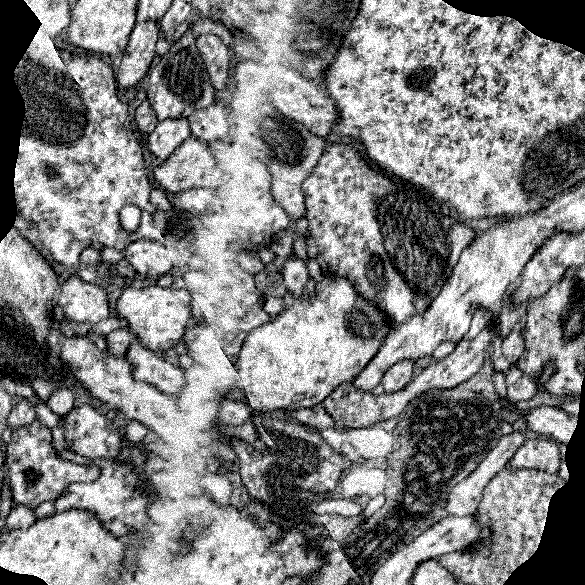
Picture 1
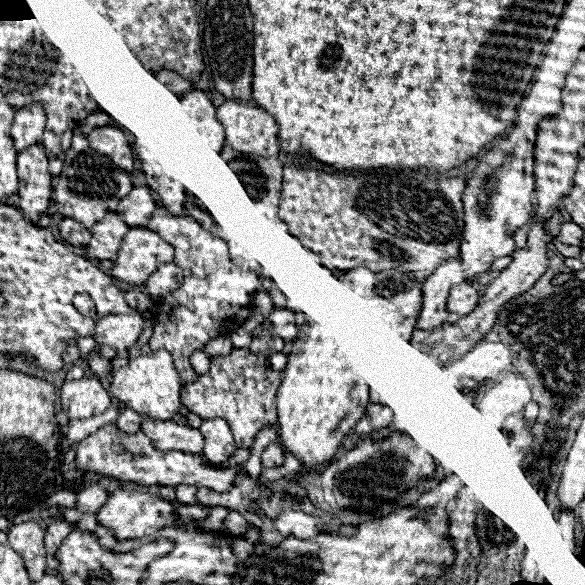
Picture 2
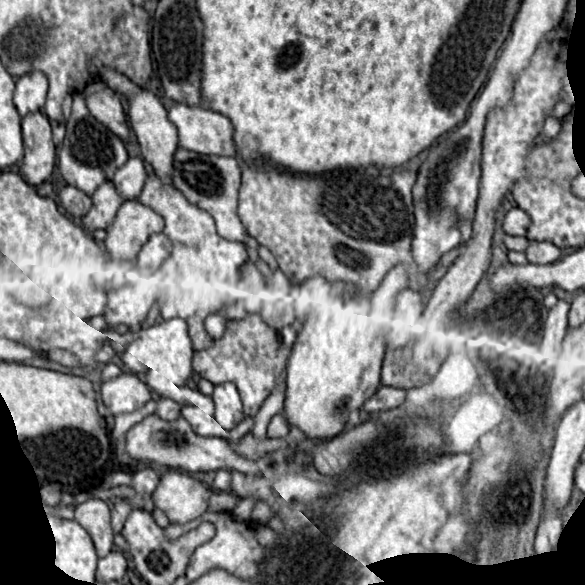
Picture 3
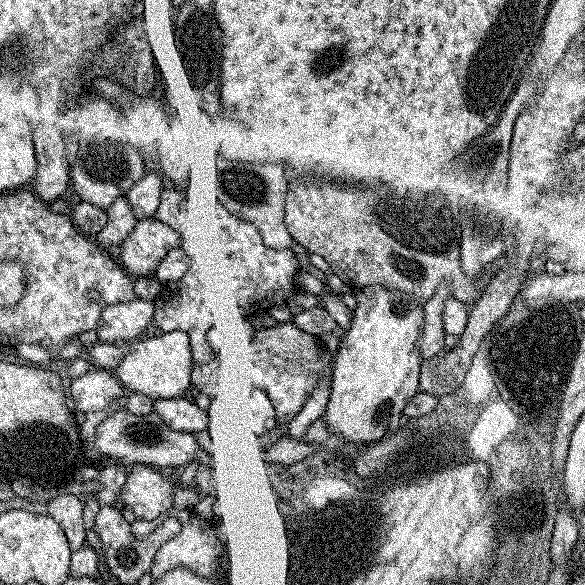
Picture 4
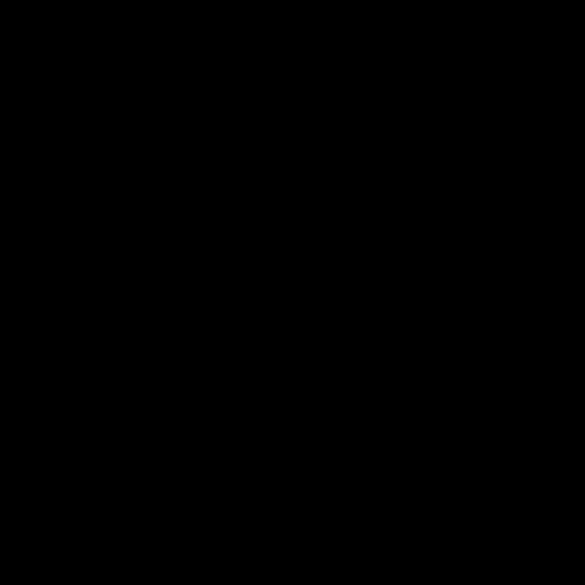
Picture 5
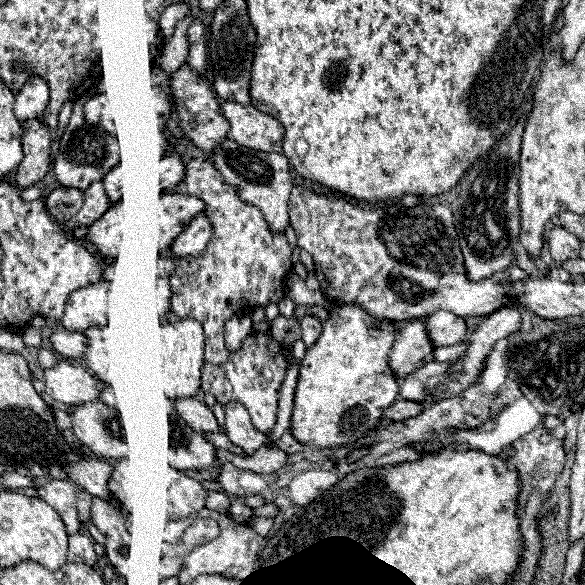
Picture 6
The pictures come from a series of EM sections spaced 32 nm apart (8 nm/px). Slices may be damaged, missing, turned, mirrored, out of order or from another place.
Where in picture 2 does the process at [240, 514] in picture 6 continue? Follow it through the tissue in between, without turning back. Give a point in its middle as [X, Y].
[213, 523]

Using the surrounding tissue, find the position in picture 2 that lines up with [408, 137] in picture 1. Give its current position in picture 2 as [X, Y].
[347, 122]

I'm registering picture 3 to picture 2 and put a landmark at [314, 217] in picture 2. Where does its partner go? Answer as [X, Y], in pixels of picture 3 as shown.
[274, 219]

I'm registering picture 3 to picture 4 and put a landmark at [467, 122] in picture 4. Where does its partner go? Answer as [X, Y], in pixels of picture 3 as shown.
[433, 118]

